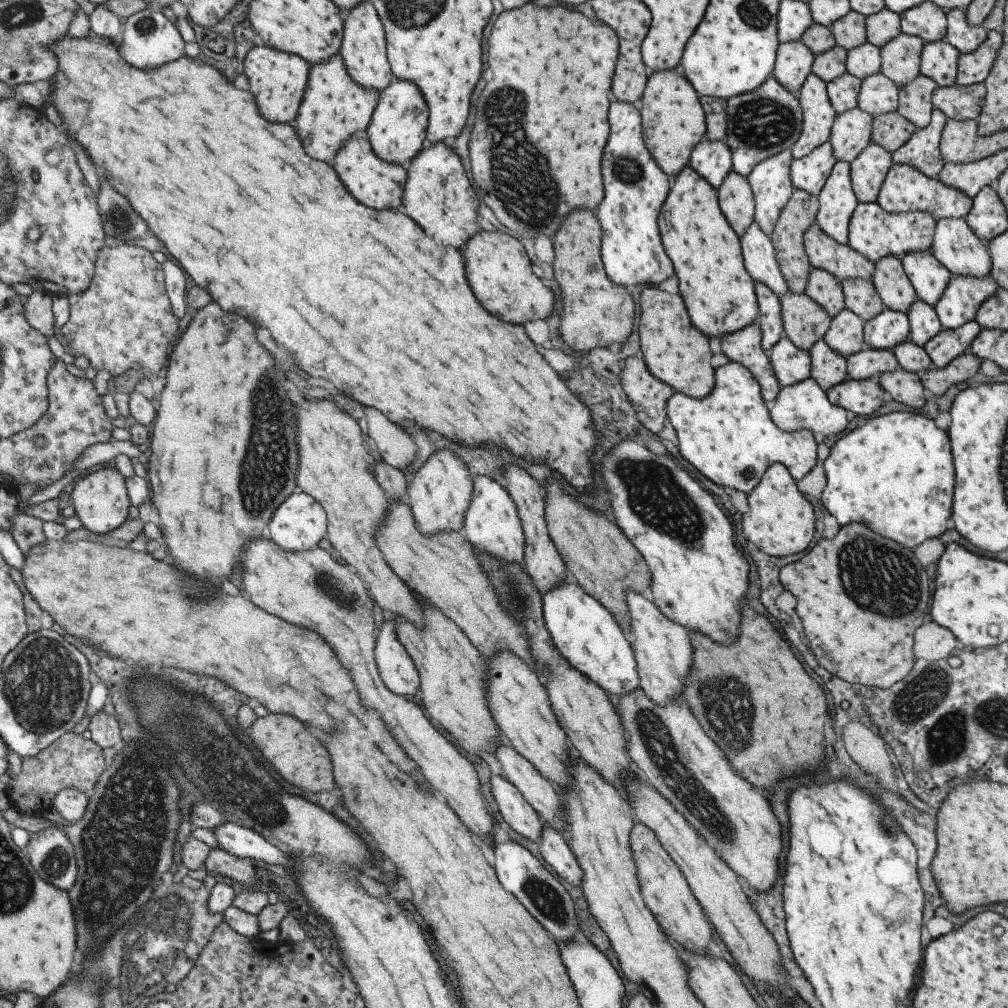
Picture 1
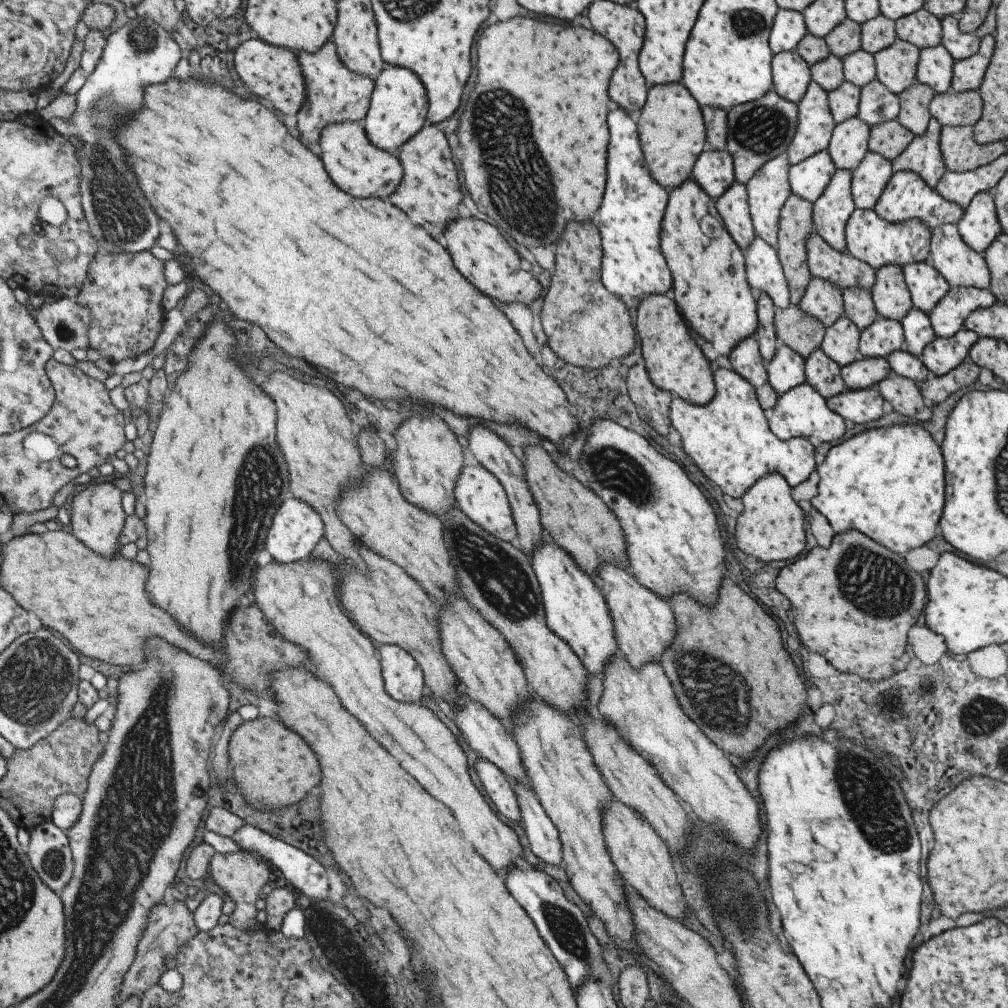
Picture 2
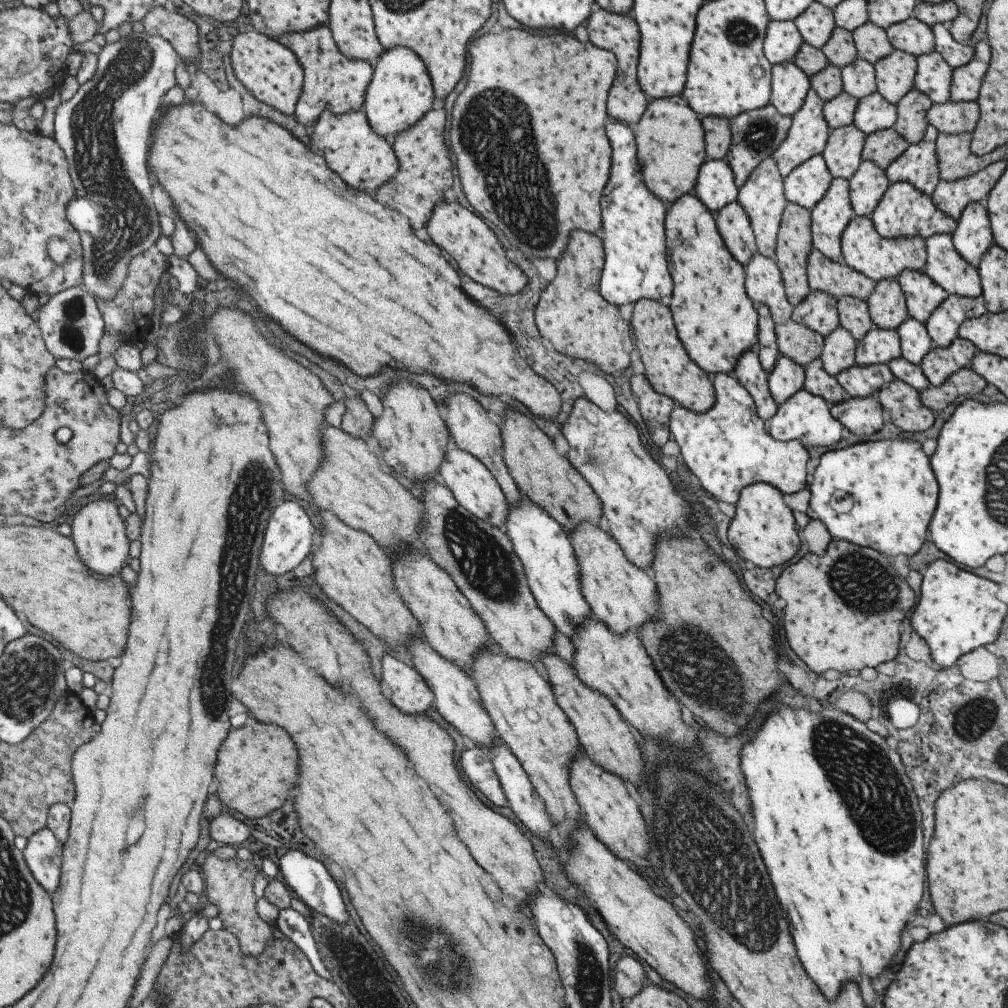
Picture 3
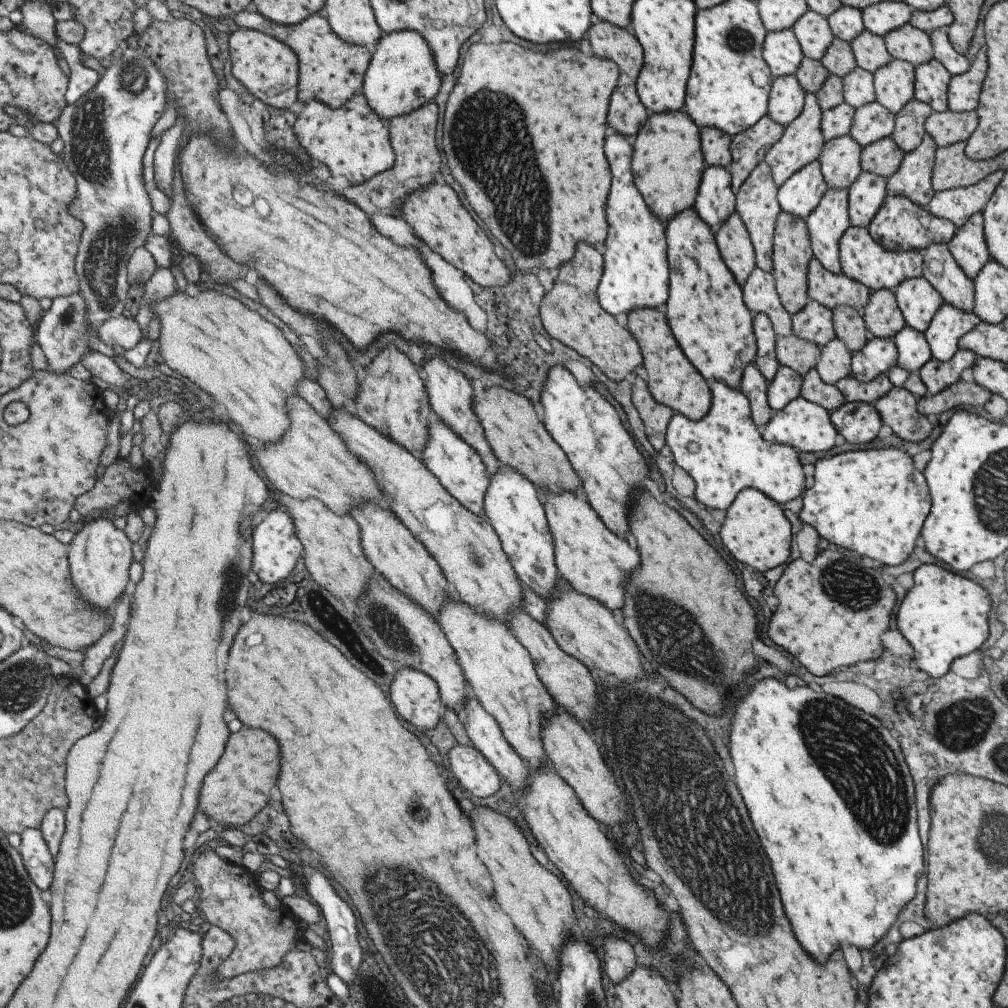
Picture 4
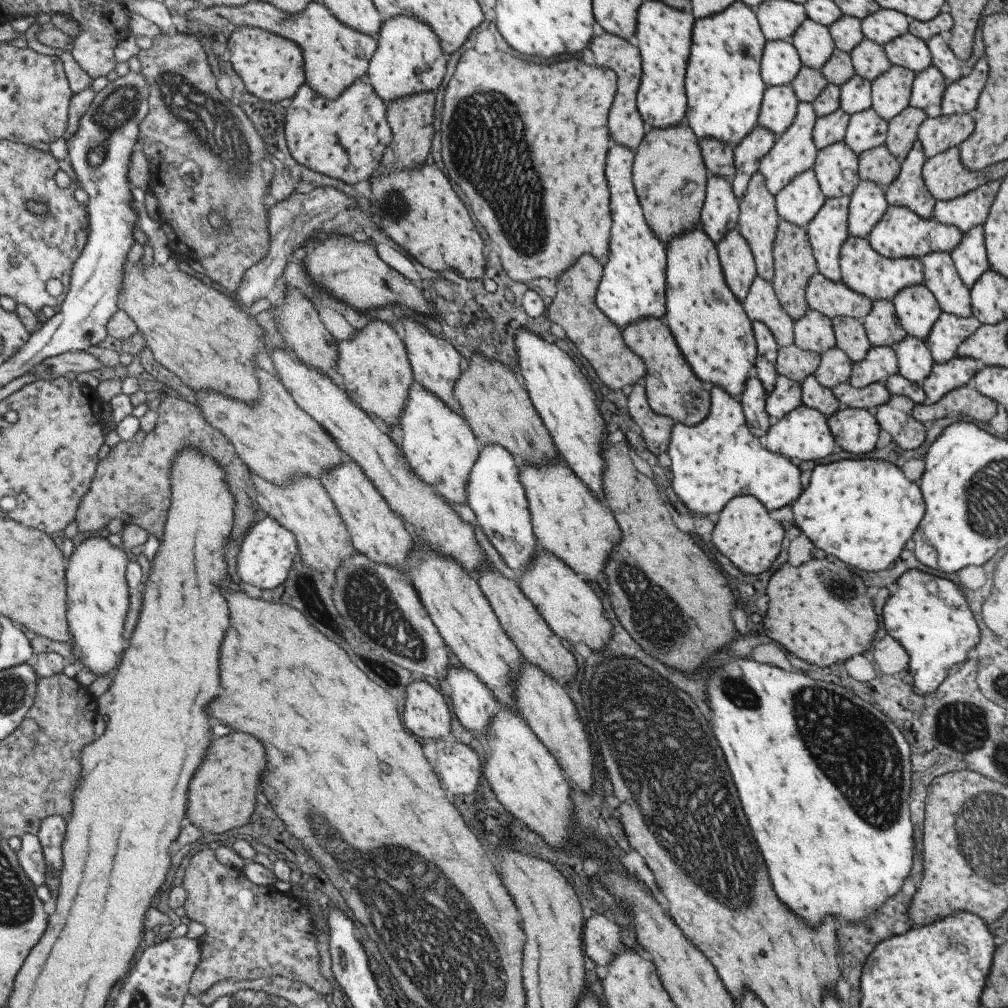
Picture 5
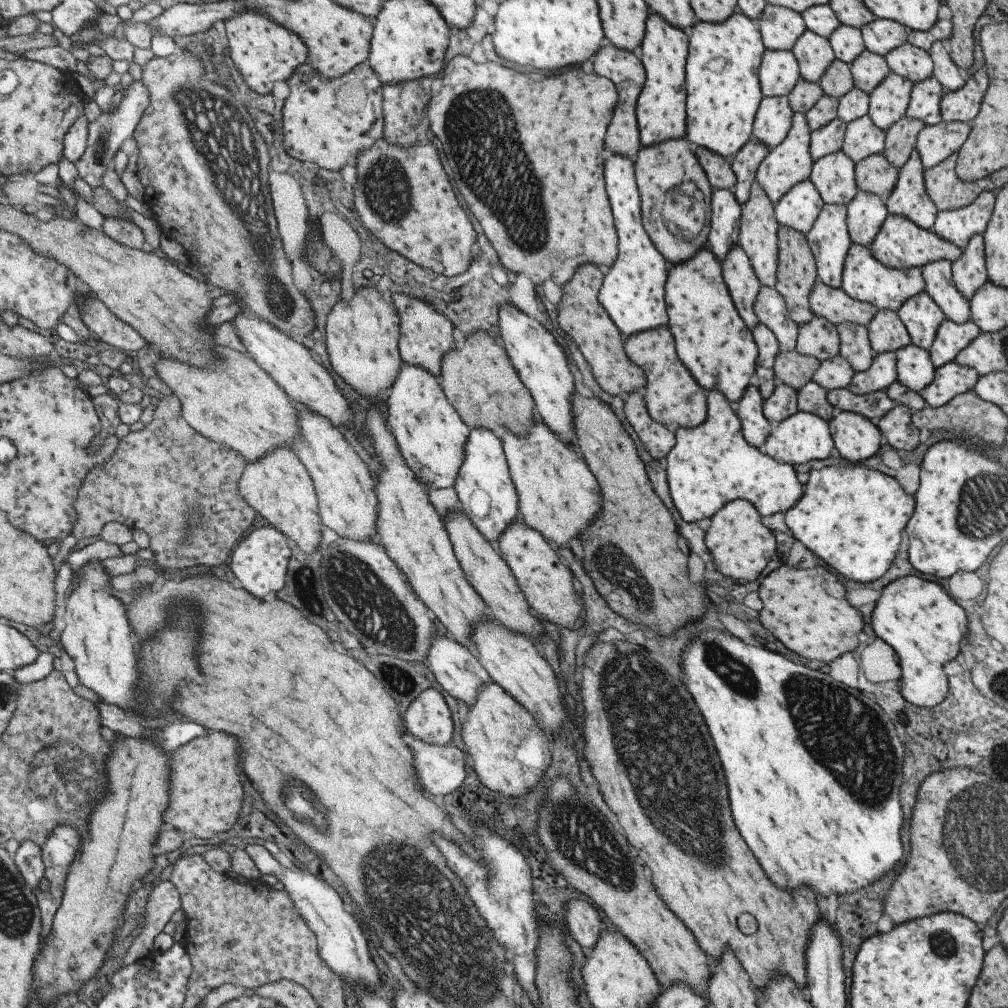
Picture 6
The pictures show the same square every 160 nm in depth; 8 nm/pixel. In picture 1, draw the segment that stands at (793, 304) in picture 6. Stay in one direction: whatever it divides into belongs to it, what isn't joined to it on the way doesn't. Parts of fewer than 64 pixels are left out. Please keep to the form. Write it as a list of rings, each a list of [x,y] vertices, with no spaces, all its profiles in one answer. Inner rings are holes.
[[[795,189],[781,212],[779,212],[773,232],[769,236],[772,246],[775,248],[775,259],[779,264],[779,271],[787,284],[788,292],[791,294],[804,293],[810,274],[811,267],[803,249],[802,236],[807,228],[810,228],[811,224],[814,223],[817,210],[818,200],[815,196],[811,196],[803,190]]]

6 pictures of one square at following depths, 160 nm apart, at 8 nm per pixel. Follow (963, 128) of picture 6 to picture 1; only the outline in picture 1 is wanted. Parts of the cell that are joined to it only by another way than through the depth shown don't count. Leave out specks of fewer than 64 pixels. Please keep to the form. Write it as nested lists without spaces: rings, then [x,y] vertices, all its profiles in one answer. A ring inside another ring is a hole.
[[[982,83],[970,86],[936,87],[931,94],[933,109],[943,112],[946,119],[963,121],[976,120],[983,106],[984,86]]]

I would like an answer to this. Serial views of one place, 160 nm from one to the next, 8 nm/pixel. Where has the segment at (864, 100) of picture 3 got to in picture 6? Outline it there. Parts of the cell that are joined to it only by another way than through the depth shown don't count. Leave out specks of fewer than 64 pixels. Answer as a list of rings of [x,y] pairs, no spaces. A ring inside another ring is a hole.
[[[863,115],[846,124],[842,140],[843,154],[855,164],[865,157],[881,153],[884,147],[884,132]]]

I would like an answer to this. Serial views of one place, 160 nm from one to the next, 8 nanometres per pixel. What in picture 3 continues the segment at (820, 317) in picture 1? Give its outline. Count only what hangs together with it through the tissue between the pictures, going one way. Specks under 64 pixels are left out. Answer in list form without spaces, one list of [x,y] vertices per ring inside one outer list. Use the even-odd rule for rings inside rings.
[[[789,319],[783,324],[774,324],[774,333],[778,354],[803,368],[820,356],[824,337],[807,325]]]

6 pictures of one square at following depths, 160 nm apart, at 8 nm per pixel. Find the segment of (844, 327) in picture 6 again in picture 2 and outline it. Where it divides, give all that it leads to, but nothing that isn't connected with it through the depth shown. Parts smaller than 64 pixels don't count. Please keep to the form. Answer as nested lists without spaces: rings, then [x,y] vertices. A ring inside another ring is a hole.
[[[859,287],[844,288],[842,291],[843,315],[860,331],[879,316],[875,310],[870,289]]]

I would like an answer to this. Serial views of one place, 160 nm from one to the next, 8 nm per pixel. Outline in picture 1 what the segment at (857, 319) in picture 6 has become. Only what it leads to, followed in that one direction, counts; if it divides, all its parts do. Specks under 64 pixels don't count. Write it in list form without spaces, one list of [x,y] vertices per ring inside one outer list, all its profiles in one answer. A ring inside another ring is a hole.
[[[815,223],[804,232],[802,244],[812,269],[825,270],[840,281],[860,279],[869,282],[873,276],[873,263],[848,245],[837,244],[835,240],[831,240]]]

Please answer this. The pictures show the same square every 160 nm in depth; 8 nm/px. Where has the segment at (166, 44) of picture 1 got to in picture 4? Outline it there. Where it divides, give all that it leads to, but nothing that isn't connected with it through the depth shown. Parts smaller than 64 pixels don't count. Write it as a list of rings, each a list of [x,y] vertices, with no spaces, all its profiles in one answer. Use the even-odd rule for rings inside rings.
[[[139,46],[137,48],[127,47],[121,56],[116,57],[113,64],[104,68],[99,82],[93,87],[85,96],[79,97],[77,102],[68,104],[62,115],[54,122],[57,130],[60,132],[60,138],[64,142],[63,157],[66,160],[67,166],[74,173],[76,180],[78,181],[78,195],[73,199],[70,204],[70,213],[78,218],[84,224],[84,233],[82,236],[82,243],[80,244],[80,251],[76,258],[76,269],[80,278],[80,290],[85,295],[88,304],[88,321],[90,322],[90,331],[92,336],[90,337],[90,343],[94,348],[94,352],[103,353],[105,356],[115,356],[115,350],[112,346],[105,344],[98,335],[98,328],[101,324],[105,323],[113,317],[120,317],[125,310],[125,304],[129,300],[129,286],[130,273],[129,273],[129,260],[133,258],[135,251],[138,248],[143,247],[143,242],[149,234],[149,228],[151,228],[151,206],[149,206],[149,200],[147,200],[147,192],[143,188],[143,152],[147,148],[147,142],[149,142],[149,134],[151,134],[151,128],[153,124],[157,122],[157,118],[161,116],[163,112],[163,102],[165,102],[165,94],[167,94],[167,80],[164,74],[156,67],[156,64],[144,53],[144,50]]]

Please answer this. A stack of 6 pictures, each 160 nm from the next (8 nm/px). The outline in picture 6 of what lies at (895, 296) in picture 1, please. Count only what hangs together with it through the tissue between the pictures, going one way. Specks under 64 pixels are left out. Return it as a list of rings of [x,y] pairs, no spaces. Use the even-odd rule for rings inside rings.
[[[877,309],[866,324],[868,341],[874,354],[897,351],[910,342],[909,335],[896,311]]]

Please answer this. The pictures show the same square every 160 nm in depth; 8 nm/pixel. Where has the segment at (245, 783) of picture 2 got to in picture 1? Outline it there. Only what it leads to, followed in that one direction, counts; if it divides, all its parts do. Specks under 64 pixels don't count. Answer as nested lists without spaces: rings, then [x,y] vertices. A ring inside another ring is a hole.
[[[267,714],[265,718],[257,718],[253,722],[249,736],[253,744],[257,746],[257,750],[265,756],[265,760],[289,784],[301,790],[307,790],[307,792],[317,792],[323,788],[331,790],[335,786],[327,750],[323,748],[323,744],[317,738],[313,738],[305,730],[305,726],[299,720],[293,720],[291,716],[285,716],[285,714]]]

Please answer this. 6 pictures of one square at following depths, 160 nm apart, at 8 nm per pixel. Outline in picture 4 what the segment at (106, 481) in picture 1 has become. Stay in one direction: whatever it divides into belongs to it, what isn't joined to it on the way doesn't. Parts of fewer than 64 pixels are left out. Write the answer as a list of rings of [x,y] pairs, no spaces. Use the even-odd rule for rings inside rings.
[[[113,518],[92,519],[74,534],[69,544],[71,572],[75,586],[89,602],[89,607],[109,613],[119,597],[123,596],[129,584],[129,568],[134,561],[131,543],[126,530],[120,529]]]

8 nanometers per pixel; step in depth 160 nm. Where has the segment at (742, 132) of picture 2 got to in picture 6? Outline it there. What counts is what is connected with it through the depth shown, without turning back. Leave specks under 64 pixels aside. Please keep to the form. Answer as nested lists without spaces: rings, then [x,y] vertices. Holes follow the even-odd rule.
[[[749,138],[729,159],[736,180],[731,191],[740,205],[748,199],[756,168],[761,160],[767,156],[768,151],[769,148],[763,143]]]

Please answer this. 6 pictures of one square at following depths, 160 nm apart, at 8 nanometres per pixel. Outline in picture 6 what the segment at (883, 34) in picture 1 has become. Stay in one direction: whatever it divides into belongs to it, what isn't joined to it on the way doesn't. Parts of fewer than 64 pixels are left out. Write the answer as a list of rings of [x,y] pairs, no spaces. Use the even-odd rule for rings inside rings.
[[[863,49],[849,64],[854,86],[869,94],[870,90],[890,72],[883,56]]]

